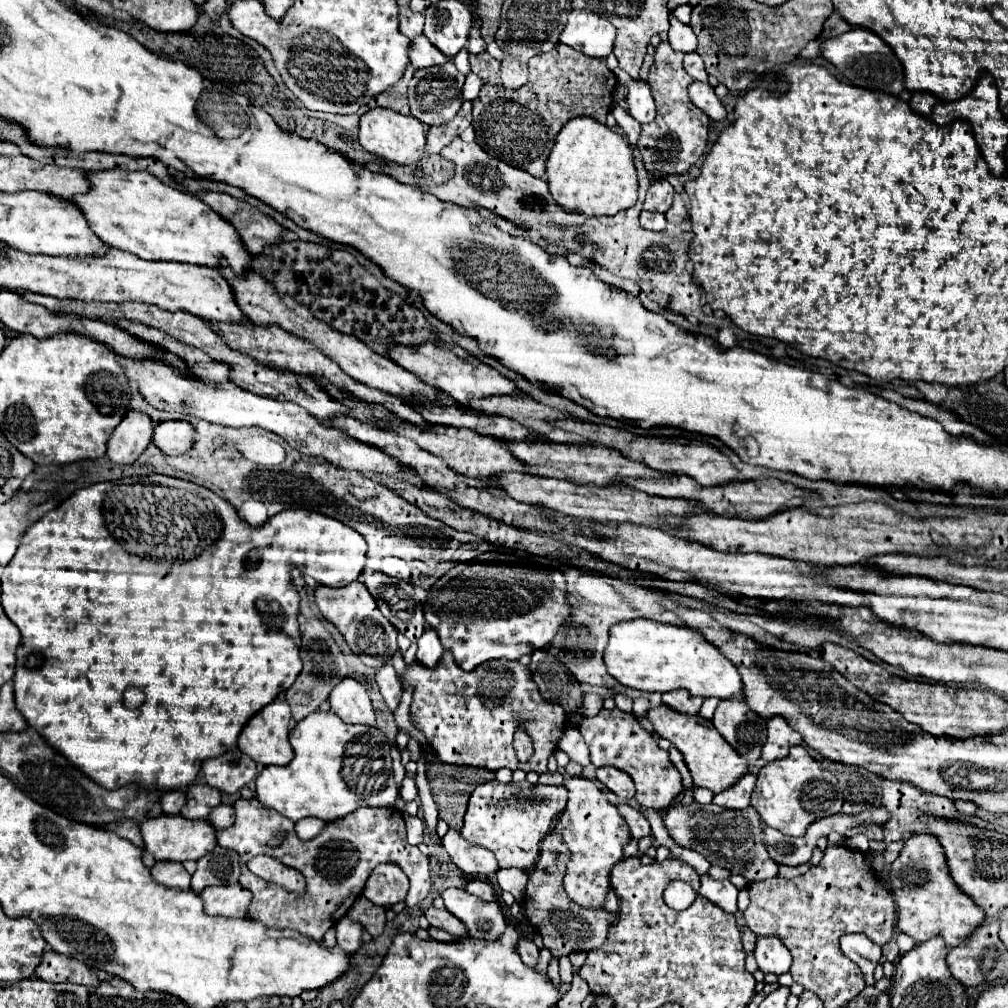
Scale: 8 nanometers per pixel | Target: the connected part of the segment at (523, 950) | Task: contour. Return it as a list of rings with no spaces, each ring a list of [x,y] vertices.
[[[520,939],[518,941],[518,949],[520,949],[520,957],[528,967],[536,967],[538,957],[540,957],[540,949],[530,941],[530,939]]]

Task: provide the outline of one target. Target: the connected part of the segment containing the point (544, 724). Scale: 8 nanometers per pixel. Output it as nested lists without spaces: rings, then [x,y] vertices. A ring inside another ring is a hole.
[[[444,651],[444,653],[442,653],[442,657],[440,657],[440,663],[438,663],[436,667],[424,667],[424,665],[422,665],[422,663],[418,663],[418,661],[410,663],[410,665],[406,667],[404,675],[402,675],[402,683],[404,683],[404,685],[414,685],[410,713],[412,713],[414,721],[416,721],[416,727],[424,733],[426,741],[432,745],[432,749],[436,751],[436,755],[438,755],[438,757],[440,757],[440,761],[444,761],[444,763],[474,765],[474,767],[486,767],[486,769],[492,769],[492,771],[496,771],[496,769],[500,769],[500,767],[508,767],[508,769],[512,769],[512,771],[514,771],[514,769],[522,769],[522,771],[538,771],[538,773],[544,773],[544,771],[546,771],[548,757],[550,757],[550,753],[556,749],[556,743],[558,743],[558,739],[560,739],[560,735],[562,735],[562,727],[564,727],[564,723],[566,723],[566,711],[564,711],[558,703],[552,703],[552,701],[548,703],[548,701],[544,701],[544,699],[542,699],[540,691],[536,689],[536,683],[532,681],[532,673],[530,673],[522,663],[518,663],[518,661],[490,661],[488,665],[482,665],[480,669],[474,669],[472,673],[468,673],[468,671],[462,671],[462,669],[456,665],[456,661],[454,661],[452,653]],[[518,723],[526,725],[528,735],[532,737],[532,743],[534,743],[534,755],[532,755],[526,763],[520,763],[520,761],[516,759],[516,751],[514,751],[514,733],[516,733]]]

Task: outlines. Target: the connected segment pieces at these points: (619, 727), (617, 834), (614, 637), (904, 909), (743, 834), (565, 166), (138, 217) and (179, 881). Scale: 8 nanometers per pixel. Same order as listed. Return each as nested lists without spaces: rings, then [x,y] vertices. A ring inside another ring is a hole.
[[[602,709],[594,717],[584,717],[580,723],[580,733],[590,747],[592,765],[612,765],[626,771],[636,785],[636,799],[644,807],[664,811],[676,795],[682,793],[682,777],[672,765],[668,751],[660,749],[656,739],[644,731],[632,713],[620,709]]]
[[[570,777],[564,781],[568,789],[568,805],[556,823],[556,833],[570,849],[570,861],[564,875],[564,889],[568,897],[582,907],[604,907],[610,891],[610,869],[620,861],[620,849],[630,841],[630,827],[626,819],[618,815],[616,807],[590,779]]]
[[[632,619],[616,623],[610,629],[610,641],[604,649],[608,673],[620,683],[642,689],[668,693],[674,689],[688,689],[696,697],[740,699],[744,701],[744,683],[730,659],[726,659],[716,645],[704,639],[702,633],[688,627],[664,625],[652,619]]]
[[[914,833],[910,839],[906,839],[898,859],[892,863],[892,869],[896,869],[896,873],[890,877],[890,887],[898,909],[898,929],[910,935],[916,943],[942,935],[948,947],[956,947],[986,919],[984,911],[966,893],[956,889],[948,873],[942,847],[932,835]]]
[[[692,801],[686,807],[682,803],[674,803],[664,811],[664,825],[676,845],[698,851],[712,865],[730,869],[732,873],[742,875],[748,881],[766,881],[778,875],[778,865],[768,855],[762,841],[764,823],[760,821],[760,815],[752,805],[746,809],[722,809],[718,813],[712,813],[706,811],[698,801]]]
[[[576,117],[562,127],[546,163],[546,177],[552,197],[566,211],[580,211],[596,217],[614,215],[620,209],[632,207],[638,199],[632,147],[618,131],[592,117]]]
[[[98,171],[90,175],[90,181],[94,189],[74,197],[72,203],[88,217],[92,231],[108,245],[134,253],[140,259],[194,263],[214,269],[228,261],[236,275],[250,273],[252,255],[236,227],[192,193],[164,185],[146,171]]]
[[[164,861],[164,865],[154,865],[152,867],[152,879],[166,889],[178,889],[178,891],[188,891],[190,889],[190,873],[184,869],[182,863],[172,863]]]

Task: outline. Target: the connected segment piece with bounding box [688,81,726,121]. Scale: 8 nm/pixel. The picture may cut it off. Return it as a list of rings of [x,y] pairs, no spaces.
[[[694,81],[688,89],[688,95],[690,95],[690,101],[702,109],[704,113],[708,113],[710,119],[714,121],[722,121],[726,117],[726,109],[724,105],[720,103],[720,99],[716,97],[714,93],[714,87],[710,83],[700,83],[700,81]]]

